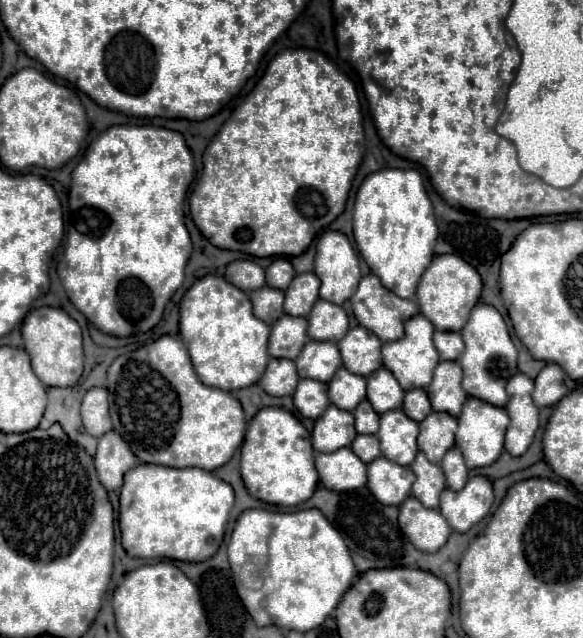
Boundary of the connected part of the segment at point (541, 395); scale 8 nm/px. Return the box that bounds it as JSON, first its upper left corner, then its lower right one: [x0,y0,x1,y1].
[533,363,567,407]

